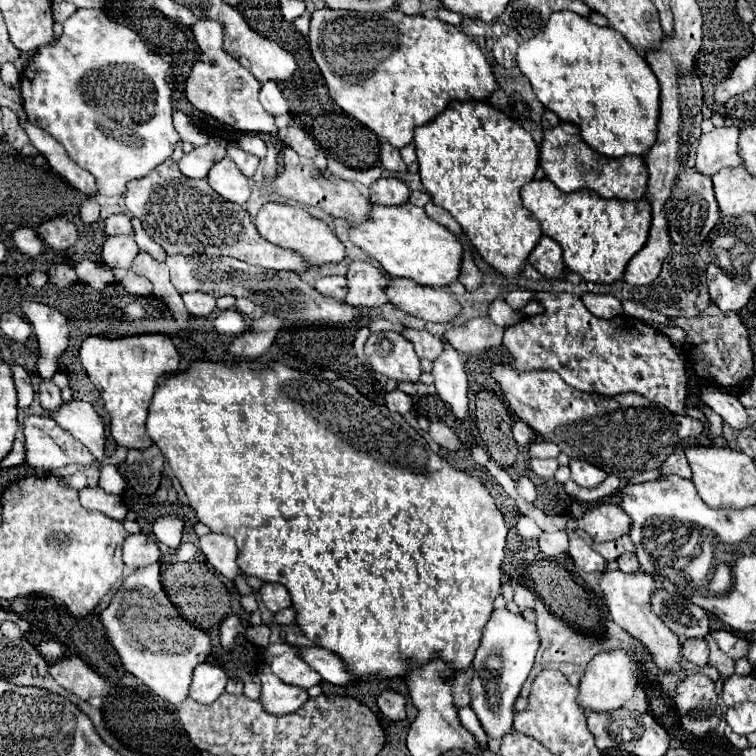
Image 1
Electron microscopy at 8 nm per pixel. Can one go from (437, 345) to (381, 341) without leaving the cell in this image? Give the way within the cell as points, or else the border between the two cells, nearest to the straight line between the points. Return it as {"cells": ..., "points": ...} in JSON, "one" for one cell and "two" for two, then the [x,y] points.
{"cells":"two","points":[[400,330],[400,333],[407,340],[409,340],[409,342],[413,343],[415,352],[417,353],[417,356],[419,356],[419,358],[421,359]]}

